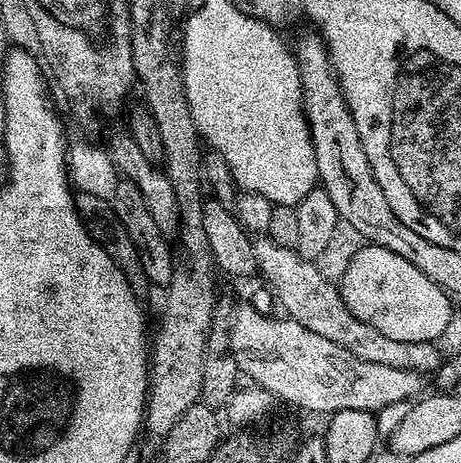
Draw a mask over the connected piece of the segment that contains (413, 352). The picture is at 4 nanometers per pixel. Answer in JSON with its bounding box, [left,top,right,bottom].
[252,237,442,373]

